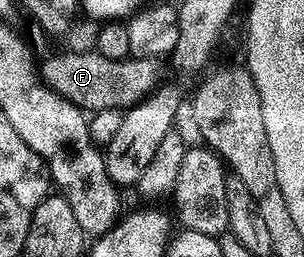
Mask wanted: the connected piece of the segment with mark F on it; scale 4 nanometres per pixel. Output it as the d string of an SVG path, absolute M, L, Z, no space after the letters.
M96 50L89 51L66 52L48 59L43 66L41 63L38 74L44 86L83 111L95 112L100 109L125 110L134 107L157 85L154 60L131 56L123 60L108 59Z

